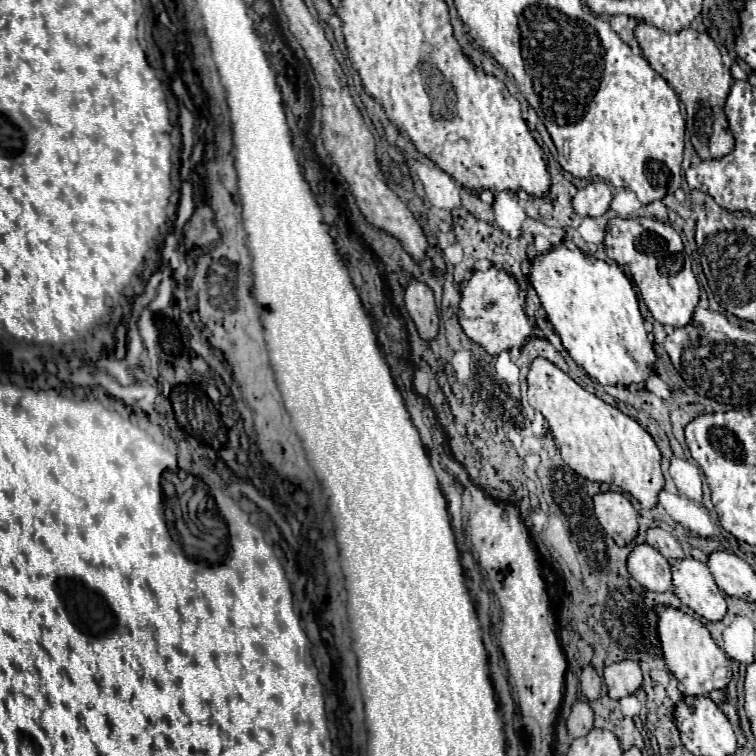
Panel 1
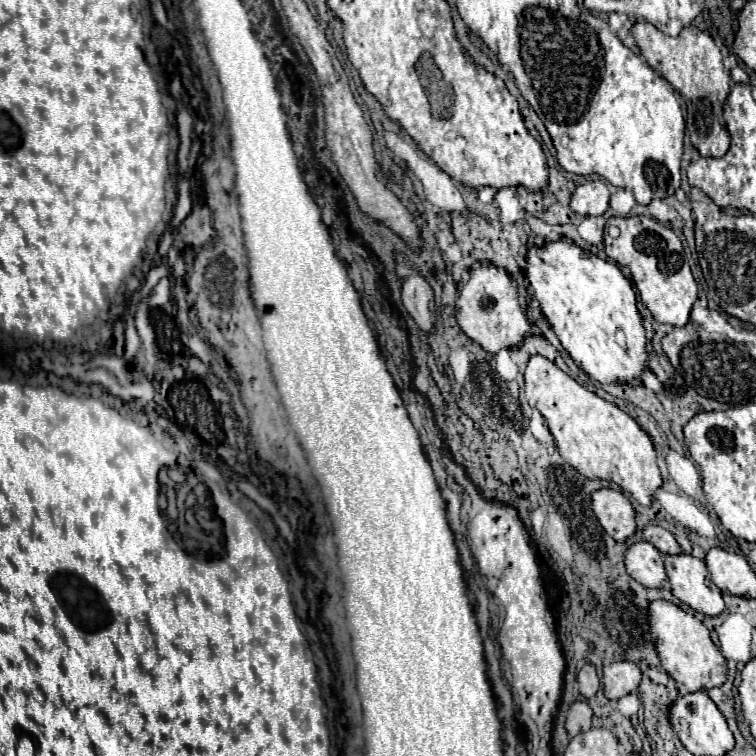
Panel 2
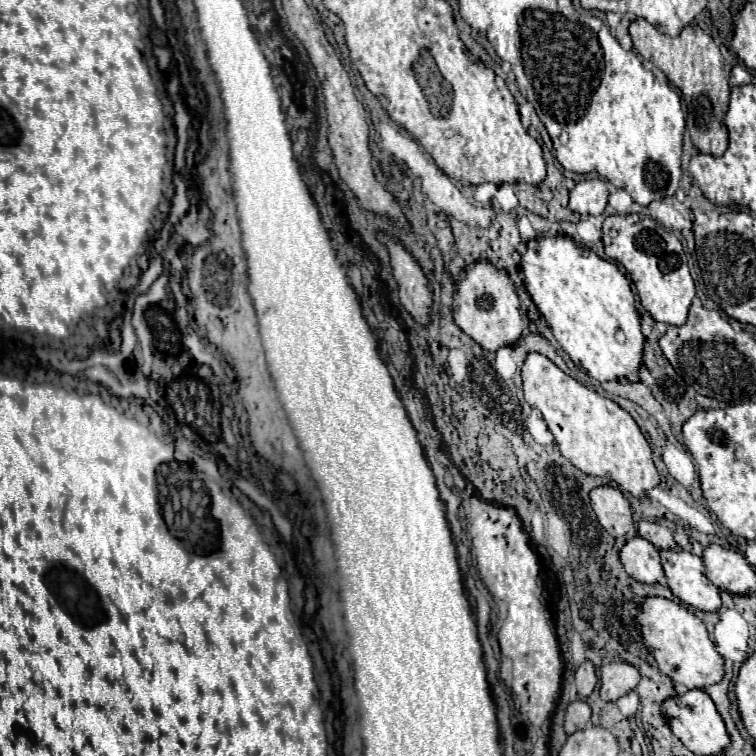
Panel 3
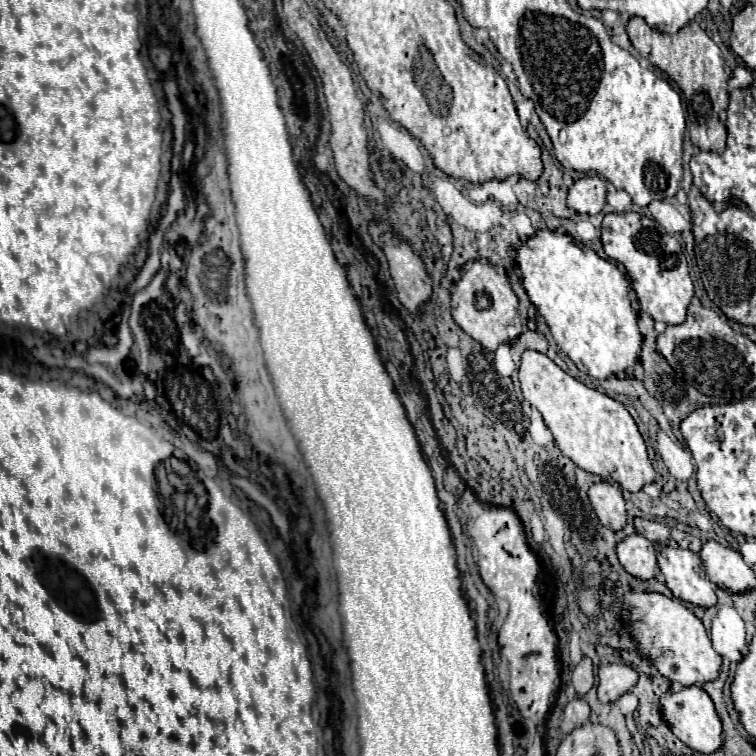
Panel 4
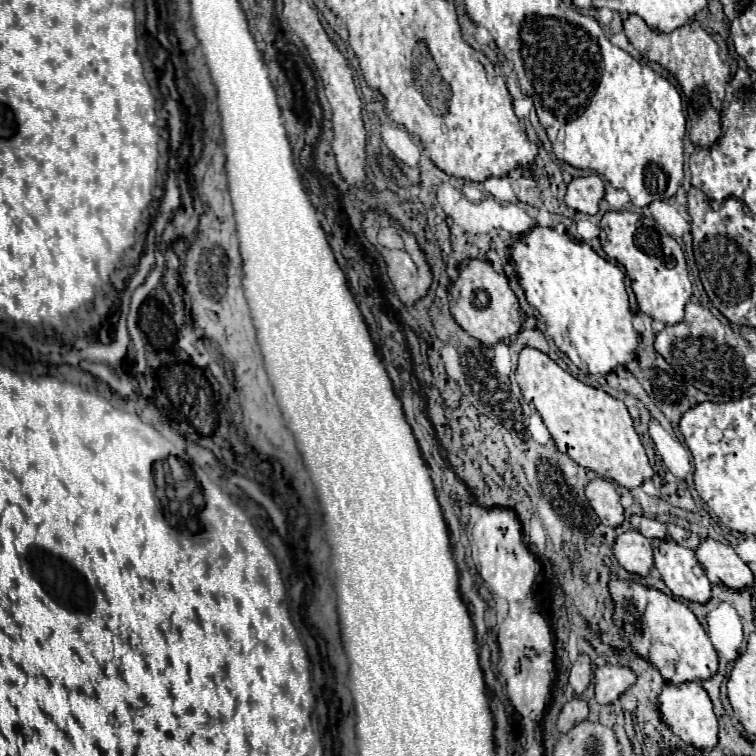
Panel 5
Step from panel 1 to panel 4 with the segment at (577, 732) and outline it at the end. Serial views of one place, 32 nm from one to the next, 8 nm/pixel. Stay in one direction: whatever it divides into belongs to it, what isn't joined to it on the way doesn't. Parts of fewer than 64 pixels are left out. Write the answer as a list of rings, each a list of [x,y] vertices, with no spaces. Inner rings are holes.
[[[574,698],[564,708],[564,714],[560,720],[560,730],[564,734],[568,734],[568,732],[572,732],[572,728],[578,728],[580,724],[588,722],[588,716],[590,716],[590,706],[582,698]]]

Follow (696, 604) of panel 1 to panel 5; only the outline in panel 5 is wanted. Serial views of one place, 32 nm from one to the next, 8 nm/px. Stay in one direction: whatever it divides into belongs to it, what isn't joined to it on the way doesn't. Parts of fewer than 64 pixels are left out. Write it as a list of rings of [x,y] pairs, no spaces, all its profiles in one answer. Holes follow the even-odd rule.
[[[654,538],[652,550],[654,568],[660,572],[664,584],[676,598],[686,598],[692,602],[710,600],[712,584],[704,576],[704,568],[696,560],[694,550],[680,546],[672,538]]]

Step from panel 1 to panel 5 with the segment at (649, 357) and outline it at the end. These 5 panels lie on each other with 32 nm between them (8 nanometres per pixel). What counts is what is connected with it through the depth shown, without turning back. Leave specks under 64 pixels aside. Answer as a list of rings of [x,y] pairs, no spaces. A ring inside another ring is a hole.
[[[536,224],[512,242],[510,262],[528,304],[540,312],[546,332],[576,366],[586,362],[590,374],[604,376],[632,360],[640,338],[632,326],[624,272],[614,262],[598,256],[568,232]]]

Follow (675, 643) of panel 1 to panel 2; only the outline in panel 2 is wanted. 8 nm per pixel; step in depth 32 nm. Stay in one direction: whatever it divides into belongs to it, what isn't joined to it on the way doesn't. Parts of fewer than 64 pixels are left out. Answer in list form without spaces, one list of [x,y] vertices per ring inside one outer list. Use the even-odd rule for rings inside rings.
[[[652,600],[648,604],[646,622],[650,626],[650,640],[658,652],[662,670],[668,672],[682,690],[710,690],[726,680],[726,660],[724,656],[720,656],[720,650],[712,642],[706,626],[692,612],[686,612],[680,606],[666,600]]]

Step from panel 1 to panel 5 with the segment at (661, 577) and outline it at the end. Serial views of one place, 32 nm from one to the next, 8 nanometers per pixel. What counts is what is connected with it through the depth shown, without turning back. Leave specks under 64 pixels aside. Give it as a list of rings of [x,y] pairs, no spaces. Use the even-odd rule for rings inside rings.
[[[634,528],[616,536],[614,556],[628,572],[640,574],[640,576],[646,576],[654,564],[650,540],[644,538]]]

